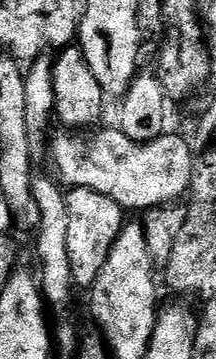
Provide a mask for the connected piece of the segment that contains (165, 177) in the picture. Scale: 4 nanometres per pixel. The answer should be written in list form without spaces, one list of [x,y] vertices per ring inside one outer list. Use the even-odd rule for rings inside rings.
[[[61,129],[61,132],[54,137],[53,144],[49,147],[49,155],[53,158],[54,169],[52,170],[66,188],[82,187],[91,189],[95,193],[103,193],[103,197],[111,197],[111,201],[118,203],[121,210],[126,213],[132,213],[132,211],[144,213],[150,211],[152,207],[162,207],[165,203],[177,203],[186,198],[189,184],[193,178],[194,152],[191,150],[190,140],[188,143],[181,135],[166,133],[158,139],[137,143],[120,129],[101,130],[97,129],[86,134],[89,136],[84,139],[81,136],[84,134],[80,130]]]

